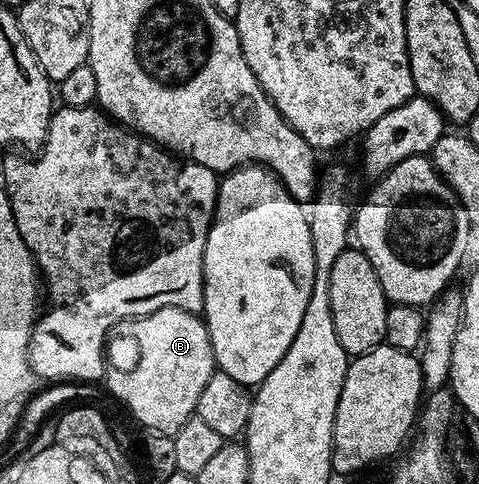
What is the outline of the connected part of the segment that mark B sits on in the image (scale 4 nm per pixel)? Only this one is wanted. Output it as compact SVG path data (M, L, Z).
M164 308L149 316L122 320L119 332L122 336L117 340L118 346L137 352L137 361L130 368L108 369L110 390L129 407L130 414L145 430L177 432L196 413L199 394L203 394L207 378L215 371L213 347L204 319L182 308Z

